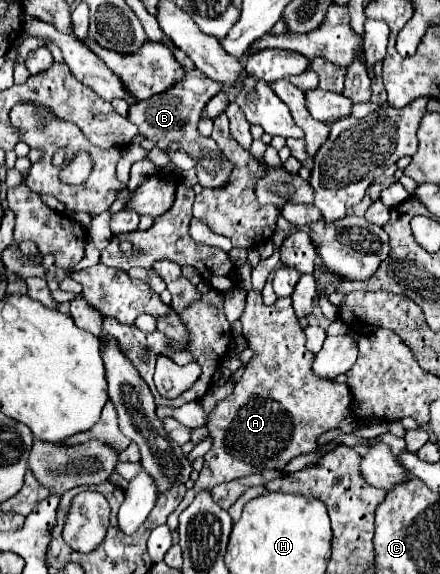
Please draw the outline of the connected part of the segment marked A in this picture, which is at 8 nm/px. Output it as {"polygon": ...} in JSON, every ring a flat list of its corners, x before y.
{"polygon":[[250,290,240,322,244,326,244,338,248,346,256,350,256,356,246,364,232,394,220,400,210,412,208,430,212,448,204,458,196,486,186,492,184,500,168,517,171,531,178,528,180,513,194,500,198,490,212,490,216,484,262,470,284,468,292,458,314,452,318,446,316,438,336,428,340,420,352,412,352,396,346,384,316,380,316,376,312,376,310,364,314,354,304,346,306,336,292,312,290,298,278,298,272,306,264,306,262,296]]}

